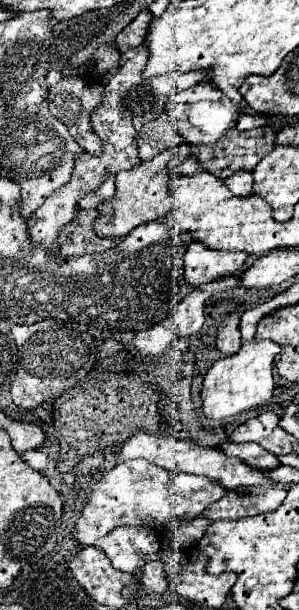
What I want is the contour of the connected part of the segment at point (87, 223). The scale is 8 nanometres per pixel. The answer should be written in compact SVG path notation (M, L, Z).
M78 209L72 225L64 225L60 233L60 255L78 257L84 253L102 253L116 245L116 239L104 239L94 233L94 221L98 217L96 209Z

